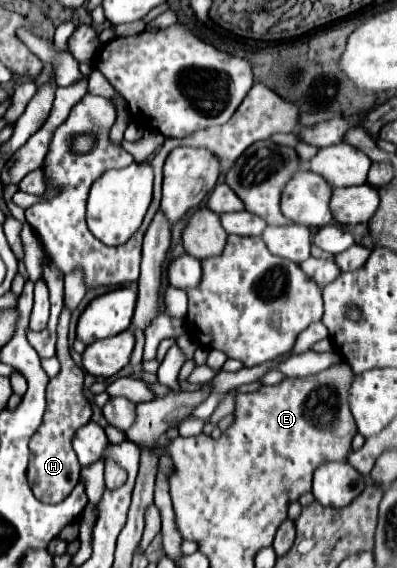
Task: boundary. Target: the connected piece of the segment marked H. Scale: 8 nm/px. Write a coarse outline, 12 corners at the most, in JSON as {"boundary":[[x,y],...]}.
{"boundary":[[63,306],[61,372],[29,442],[29,486],[45,504],[77,484],[75,432],[91,420],[83,370],[71,360]]}

